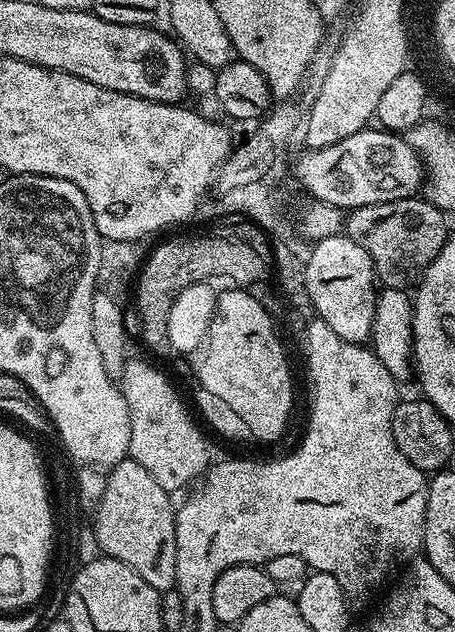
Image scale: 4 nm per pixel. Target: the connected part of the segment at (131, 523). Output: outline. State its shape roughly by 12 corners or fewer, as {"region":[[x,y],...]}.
{"region":[[127,459],[92,532],[105,556],[175,588],[171,494]]}

